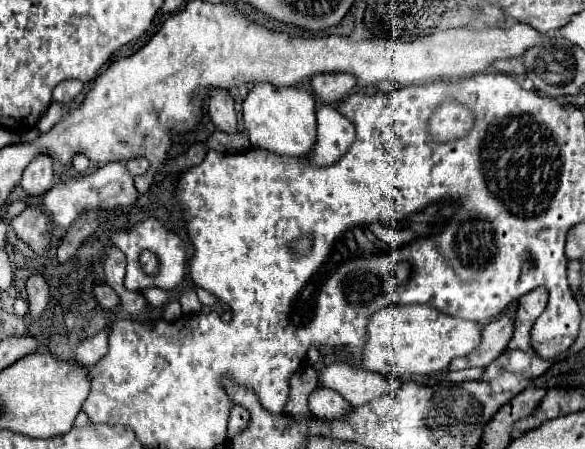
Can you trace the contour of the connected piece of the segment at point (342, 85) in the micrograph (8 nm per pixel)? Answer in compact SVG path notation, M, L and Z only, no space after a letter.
M322 73L312 77L312 91L324 103L342 101L352 91L354 85L356 79L348 73Z

